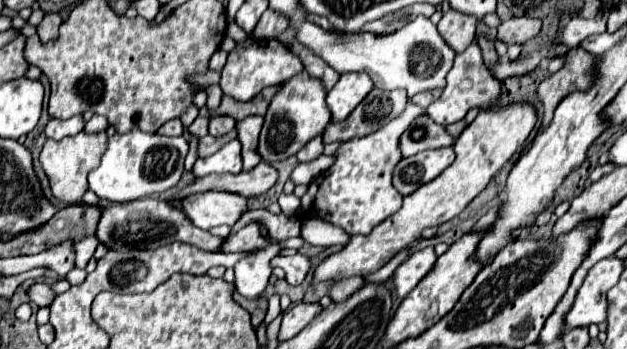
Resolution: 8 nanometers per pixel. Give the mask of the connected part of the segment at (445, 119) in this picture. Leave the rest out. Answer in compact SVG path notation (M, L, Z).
M471 43L463 53L459 53L455 57L453 69L447 75L447 85L445 85L441 97L427 107L427 115L439 125L451 125L451 123L461 121L469 109L473 109L473 107L487 109L487 107L499 103L499 99L501 99L501 81L483 63L479 45Z

